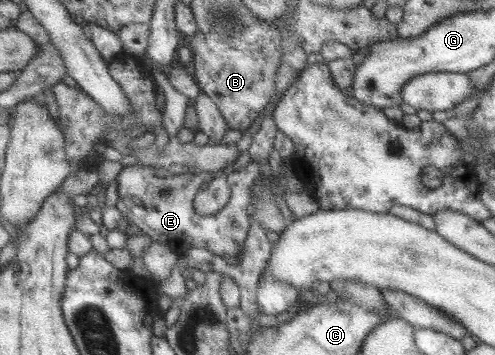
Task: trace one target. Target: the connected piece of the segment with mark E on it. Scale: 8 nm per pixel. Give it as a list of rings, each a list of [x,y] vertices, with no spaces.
[[[128,161],[118,175],[119,207],[126,214],[129,223],[136,224],[143,232],[150,234],[154,242],[164,244],[180,256],[190,248],[206,248],[221,257],[237,256],[243,250],[250,227],[248,208],[252,204],[252,186],[260,172],[261,164],[251,161],[239,171],[229,173],[231,200],[229,199],[229,204],[225,205],[225,212],[203,216],[194,211],[193,201],[201,190],[201,184],[209,184],[215,174],[173,174],[165,168],[159,169]]]

